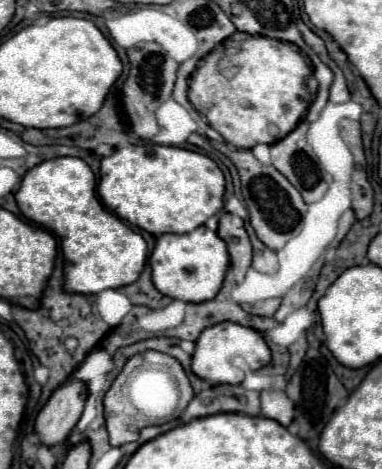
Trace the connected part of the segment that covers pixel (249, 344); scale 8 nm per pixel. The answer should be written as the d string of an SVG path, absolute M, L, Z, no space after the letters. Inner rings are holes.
M220 322L218 326L206 328L200 334L200 338L196 340L196 350L192 354L192 372L198 378L208 380L212 384L240 384L248 370L258 370L258 368L266 366L268 362L270 362L270 348L266 346L266 342L264 342L264 338L262 338L262 334L258 330L238 326L236 322Z

